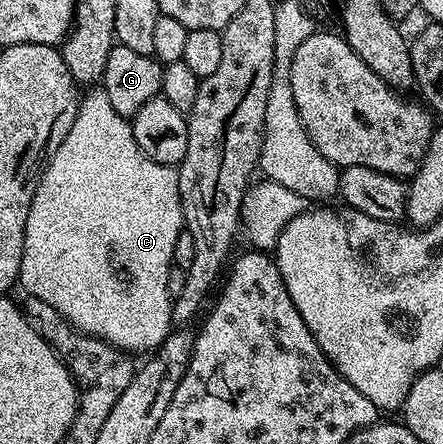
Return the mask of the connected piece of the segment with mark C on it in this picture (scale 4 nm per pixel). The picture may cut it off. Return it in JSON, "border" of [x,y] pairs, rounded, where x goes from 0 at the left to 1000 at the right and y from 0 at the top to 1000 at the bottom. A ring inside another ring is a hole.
{"border":[[[205,196],[185,212],[174,250],[174,268],[165,268],[165,286],[156,286],[156,304],[138,313],[122,329],[120,342],[104,356],[97,390],[79,423],[79,437],[65,466],[65,493],[56,502],[56,556],[47,574],[47,610],[41,640],[52,642],[52,660],[102,673],[111,691],[129,691],[138,709],[167,741],[181,741],[205,759],[223,759],[266,786],[298,800],[330,797],[359,784],[363,770],[388,748],[391,716],[386,691],[391,673],[381,664],[381,610],[395,583],[400,529],[418,523],[413,505],[413,459],[404,437],[404,385],[393,372],[354,367],[318,340],[309,313],[296,293],[293,270],[262,250],[255,232],[246,232],[246,214],[228,196]]]}

